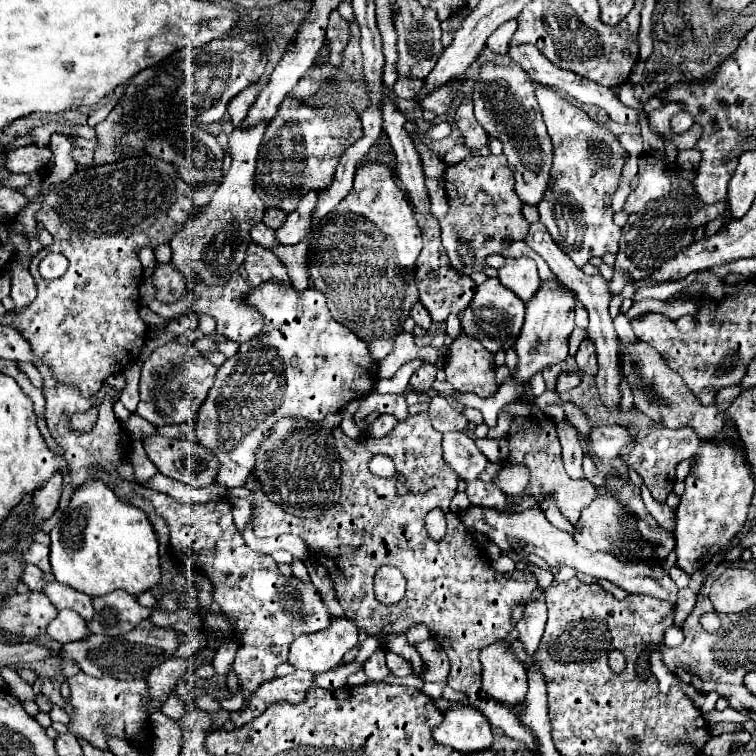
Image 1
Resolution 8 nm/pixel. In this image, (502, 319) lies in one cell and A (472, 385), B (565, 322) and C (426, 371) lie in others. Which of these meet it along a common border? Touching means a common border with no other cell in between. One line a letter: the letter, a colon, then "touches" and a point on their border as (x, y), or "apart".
A: touches (479, 342)
B: touches (521, 327)
C: apart

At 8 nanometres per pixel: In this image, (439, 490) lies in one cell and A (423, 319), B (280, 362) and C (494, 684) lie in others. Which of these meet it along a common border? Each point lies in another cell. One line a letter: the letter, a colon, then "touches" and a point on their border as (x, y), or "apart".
A: apart
B: touches (247, 477)
C: touches (482, 677)

